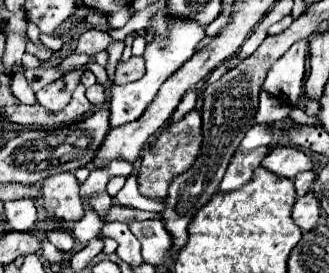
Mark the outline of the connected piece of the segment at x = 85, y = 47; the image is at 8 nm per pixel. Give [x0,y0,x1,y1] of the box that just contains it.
[76,29,114,55]

